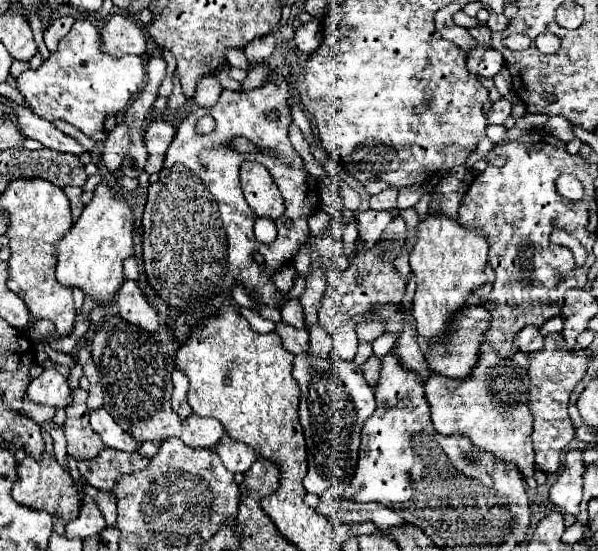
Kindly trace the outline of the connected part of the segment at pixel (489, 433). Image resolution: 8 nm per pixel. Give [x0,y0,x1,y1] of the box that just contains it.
[424,342,534,477]

